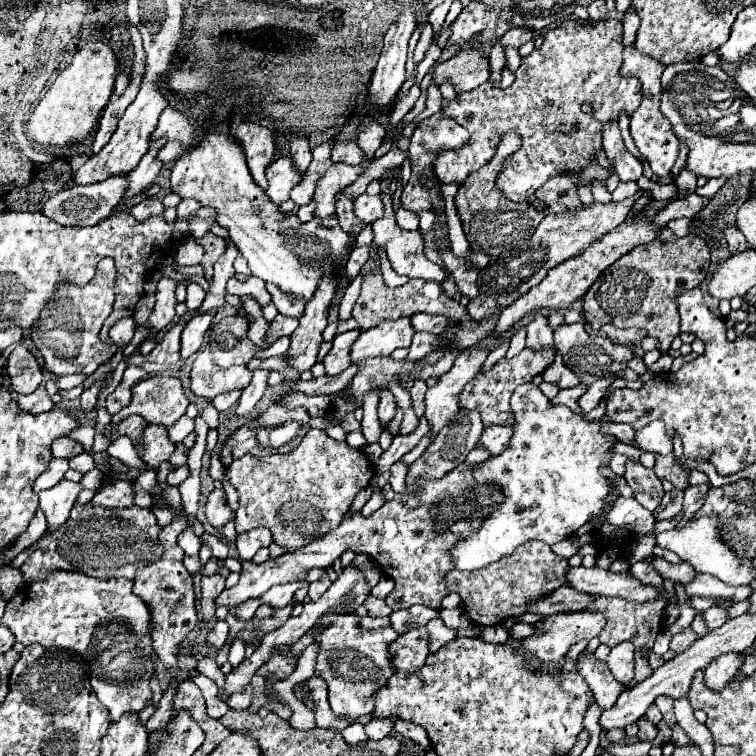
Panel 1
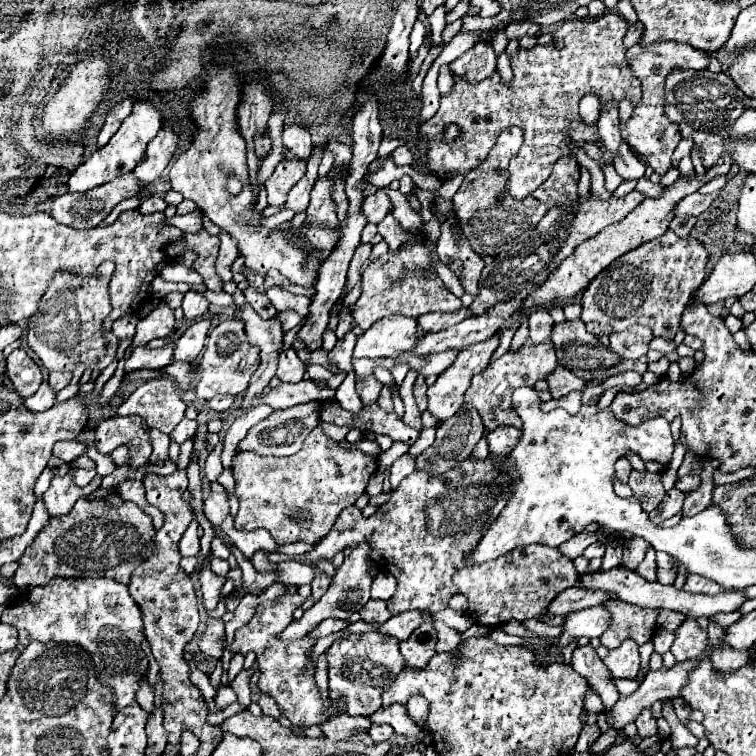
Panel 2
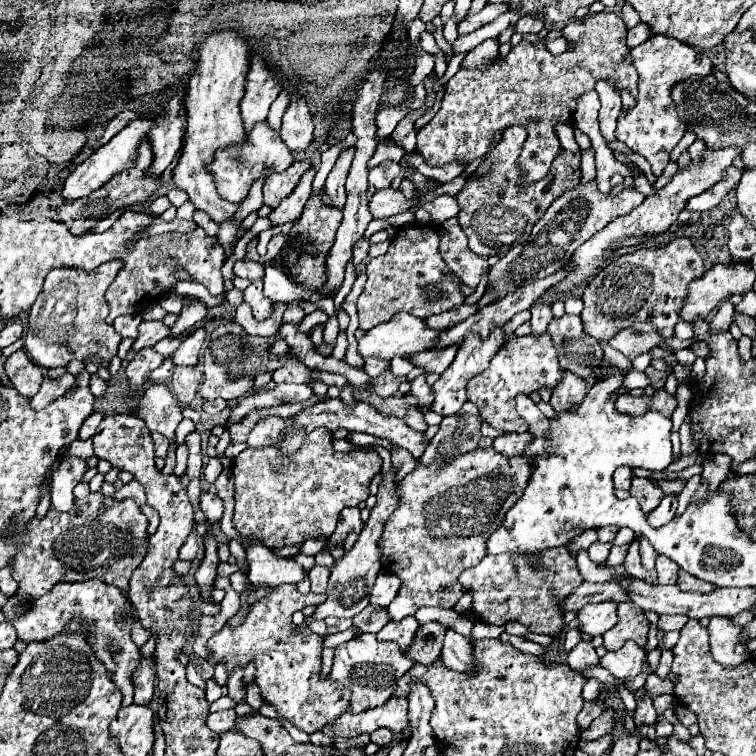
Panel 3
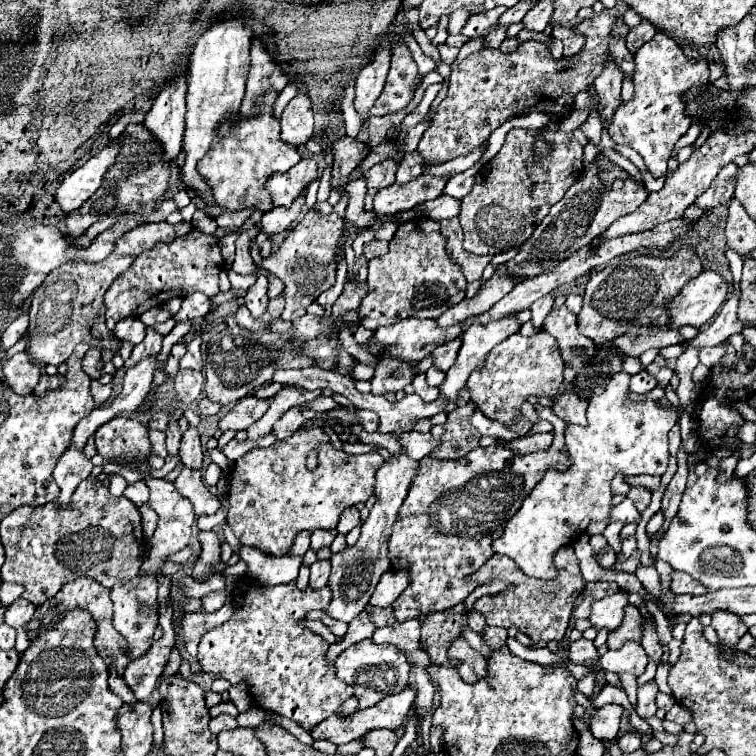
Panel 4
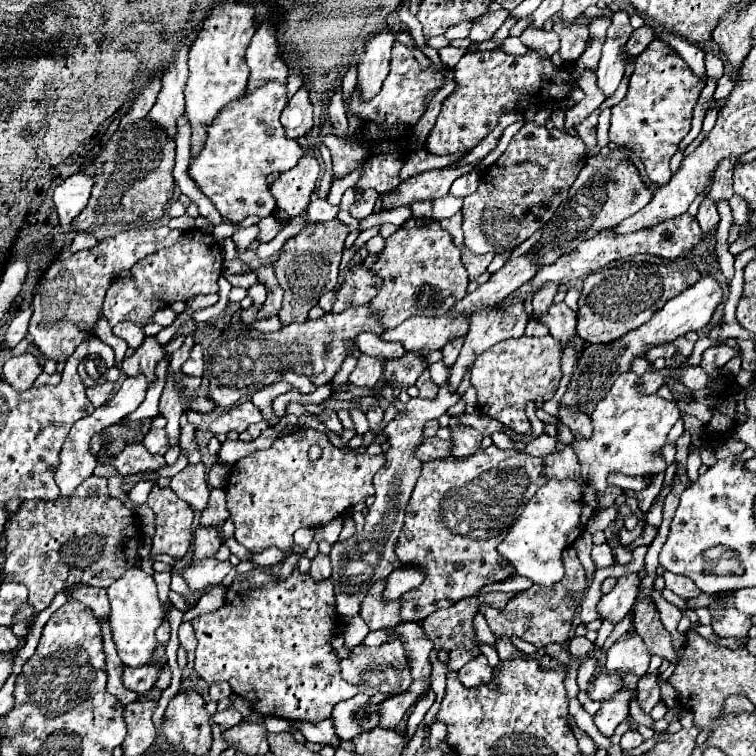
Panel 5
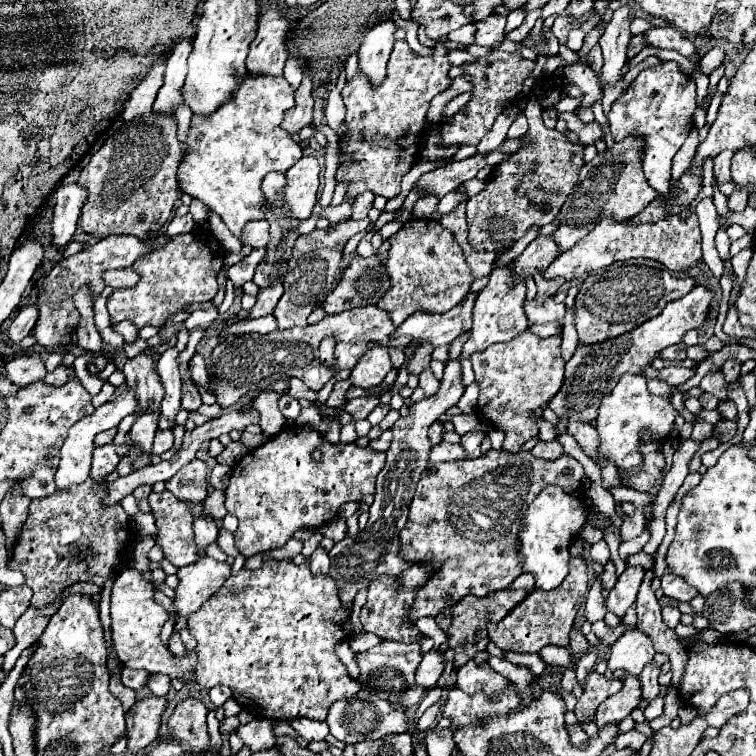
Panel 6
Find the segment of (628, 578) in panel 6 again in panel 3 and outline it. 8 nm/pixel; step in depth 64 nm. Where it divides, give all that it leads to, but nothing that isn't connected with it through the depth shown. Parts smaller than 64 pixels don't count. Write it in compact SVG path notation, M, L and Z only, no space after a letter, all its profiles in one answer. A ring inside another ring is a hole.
M616 602L590 604L578 610L578 632L590 636L602 636L616 624Z

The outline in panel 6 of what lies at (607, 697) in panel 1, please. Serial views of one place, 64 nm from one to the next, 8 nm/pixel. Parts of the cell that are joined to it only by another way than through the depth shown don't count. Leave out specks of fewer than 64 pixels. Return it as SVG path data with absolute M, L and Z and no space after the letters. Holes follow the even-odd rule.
M572 630L570 632L570 648L572 648L574 654L584 654L590 648L588 640L580 634L580 630Z

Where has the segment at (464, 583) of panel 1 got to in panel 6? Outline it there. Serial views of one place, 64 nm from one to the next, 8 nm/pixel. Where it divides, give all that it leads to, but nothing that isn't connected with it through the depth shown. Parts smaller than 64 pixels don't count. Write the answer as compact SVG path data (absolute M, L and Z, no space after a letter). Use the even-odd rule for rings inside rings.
M572 556L570 572L558 588L554 588L550 592L542 592L538 588L532 590L524 598L524 602L518 604L518 608L512 608L512 612L506 618L502 618L496 624L494 622L488 624L489 638L503 651L538 652L540 648L544 648L548 644L568 646L572 622L576 618L578 608L584 604L586 592L588 592L588 566L582 558Z

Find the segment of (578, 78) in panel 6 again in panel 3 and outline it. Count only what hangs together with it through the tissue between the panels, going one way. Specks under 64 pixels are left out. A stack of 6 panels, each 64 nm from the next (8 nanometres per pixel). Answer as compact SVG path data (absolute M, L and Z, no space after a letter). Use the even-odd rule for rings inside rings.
M522 126L506 128L502 140L488 152L482 164L466 178L466 186L456 194L460 206L458 222L468 236L470 250L478 256L502 256L514 244L524 242L530 236L532 226L544 216L552 200L580 184L580 156L562 150L552 162L548 176L520 192L520 169L516 166L516 158L520 156L527 135L527 130Z

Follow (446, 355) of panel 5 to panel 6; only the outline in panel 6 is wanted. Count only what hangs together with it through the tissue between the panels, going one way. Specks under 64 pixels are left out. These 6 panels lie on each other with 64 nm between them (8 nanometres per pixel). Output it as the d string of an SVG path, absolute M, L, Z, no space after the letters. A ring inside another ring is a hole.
M468 332L460 334L452 344L450 344L450 350L448 350L448 360L458 360L460 358L460 352L462 352L462 346L464 342L468 340Z

